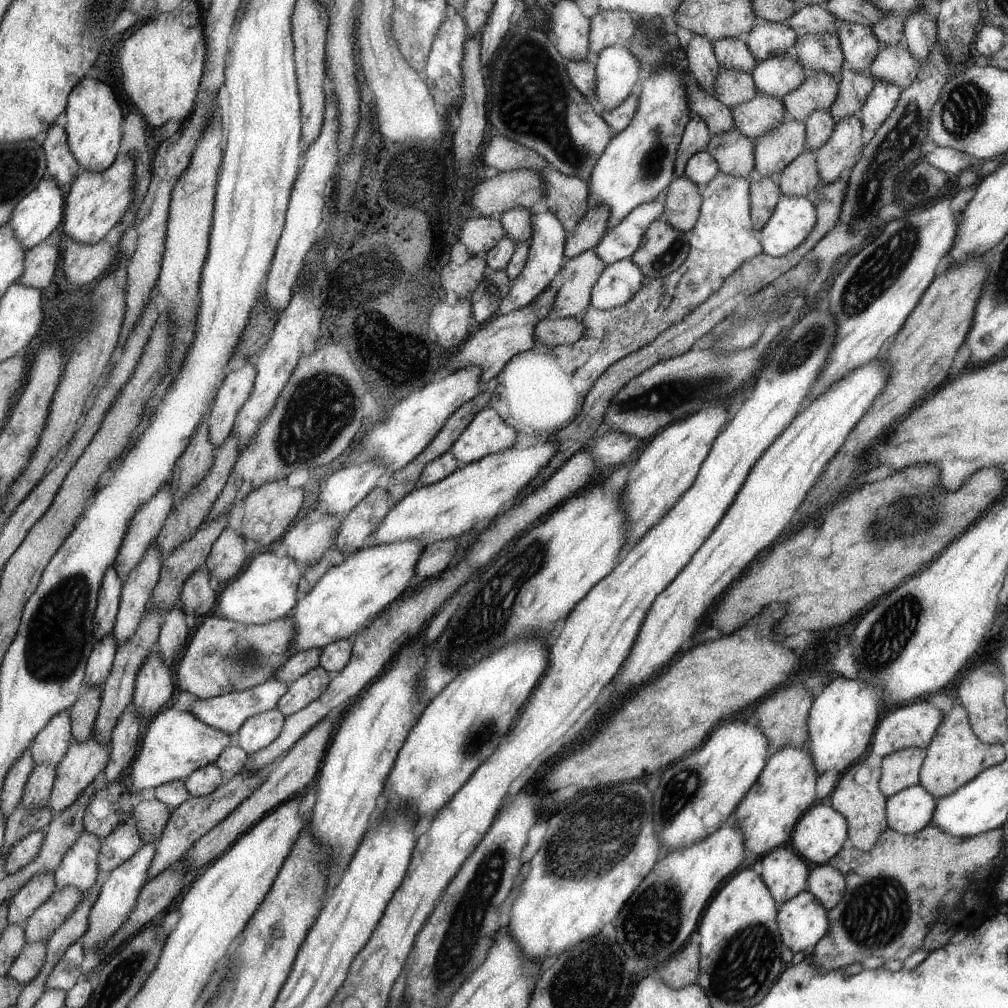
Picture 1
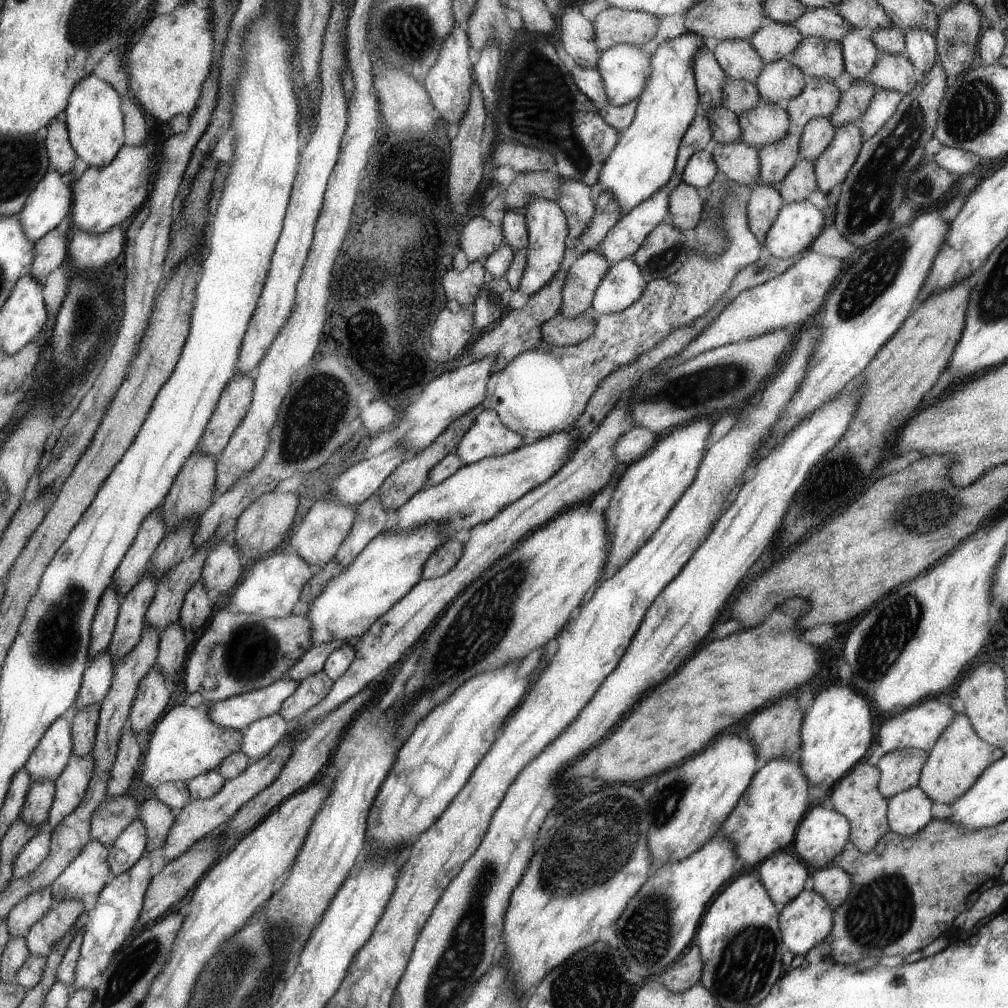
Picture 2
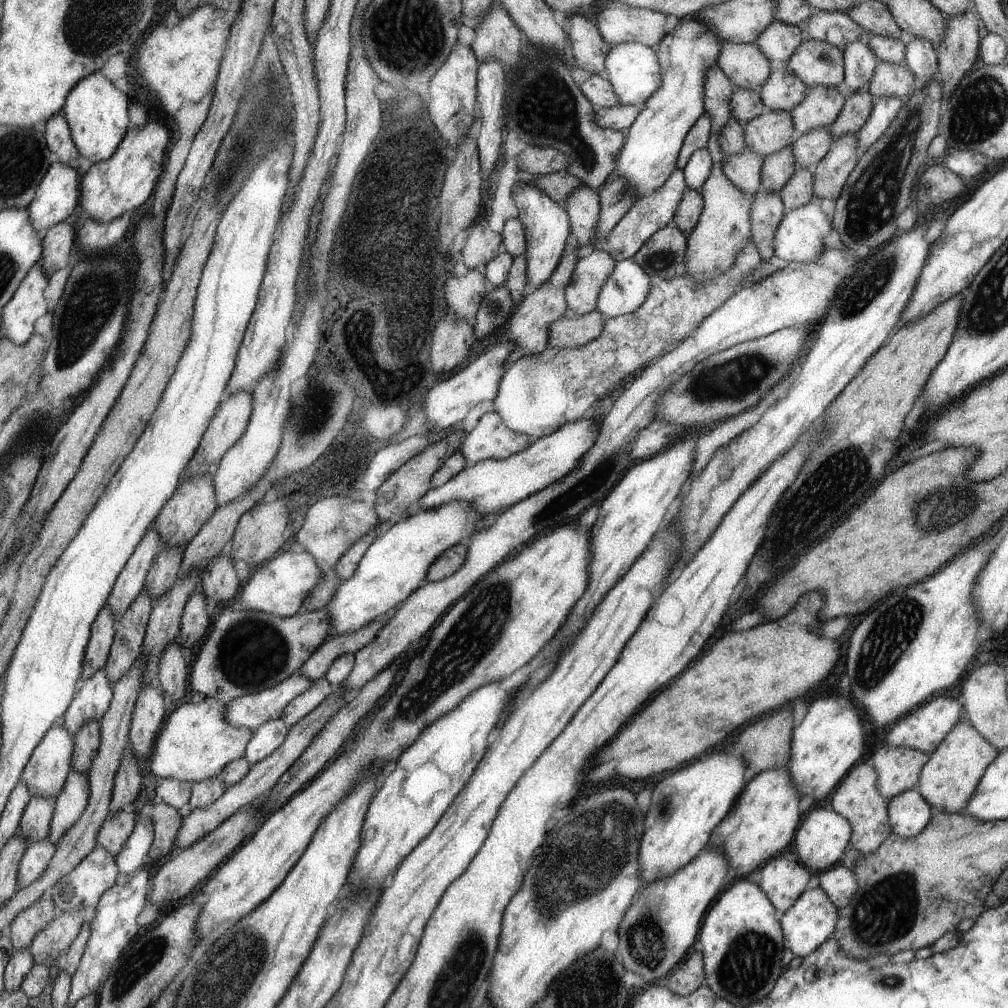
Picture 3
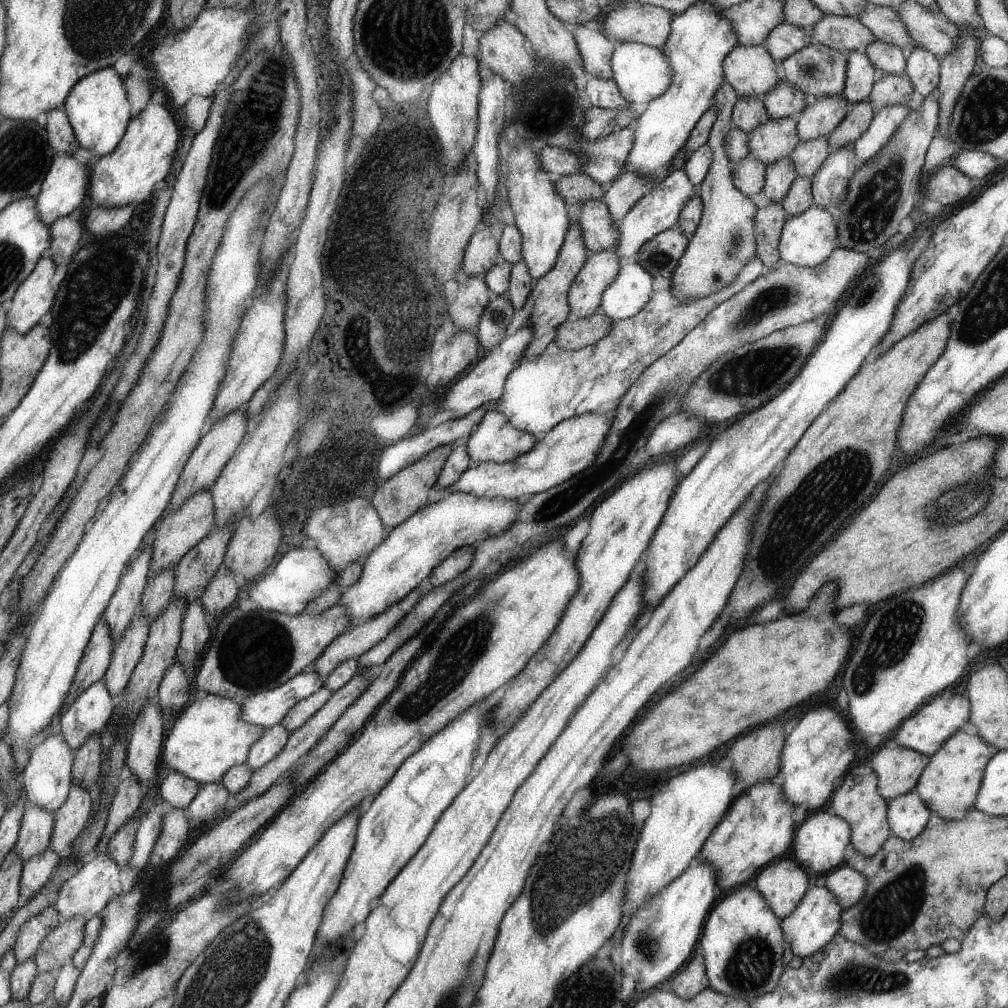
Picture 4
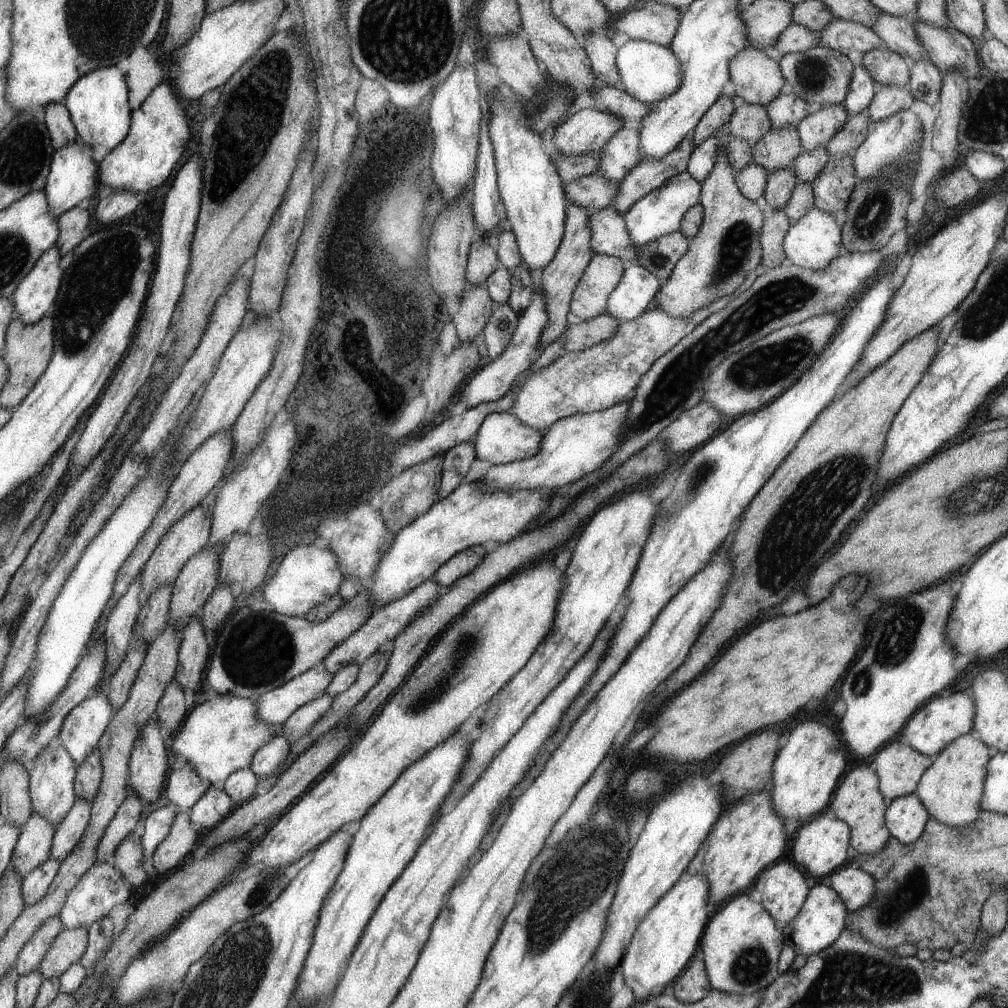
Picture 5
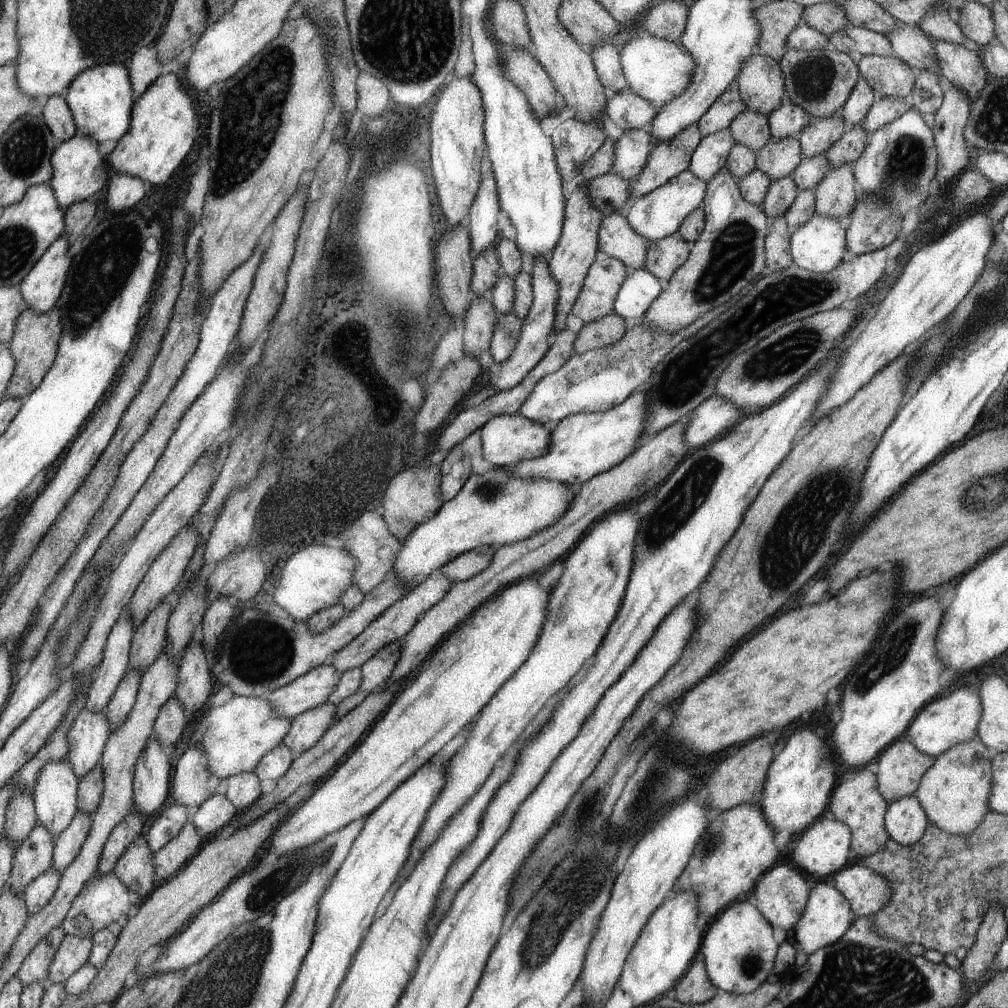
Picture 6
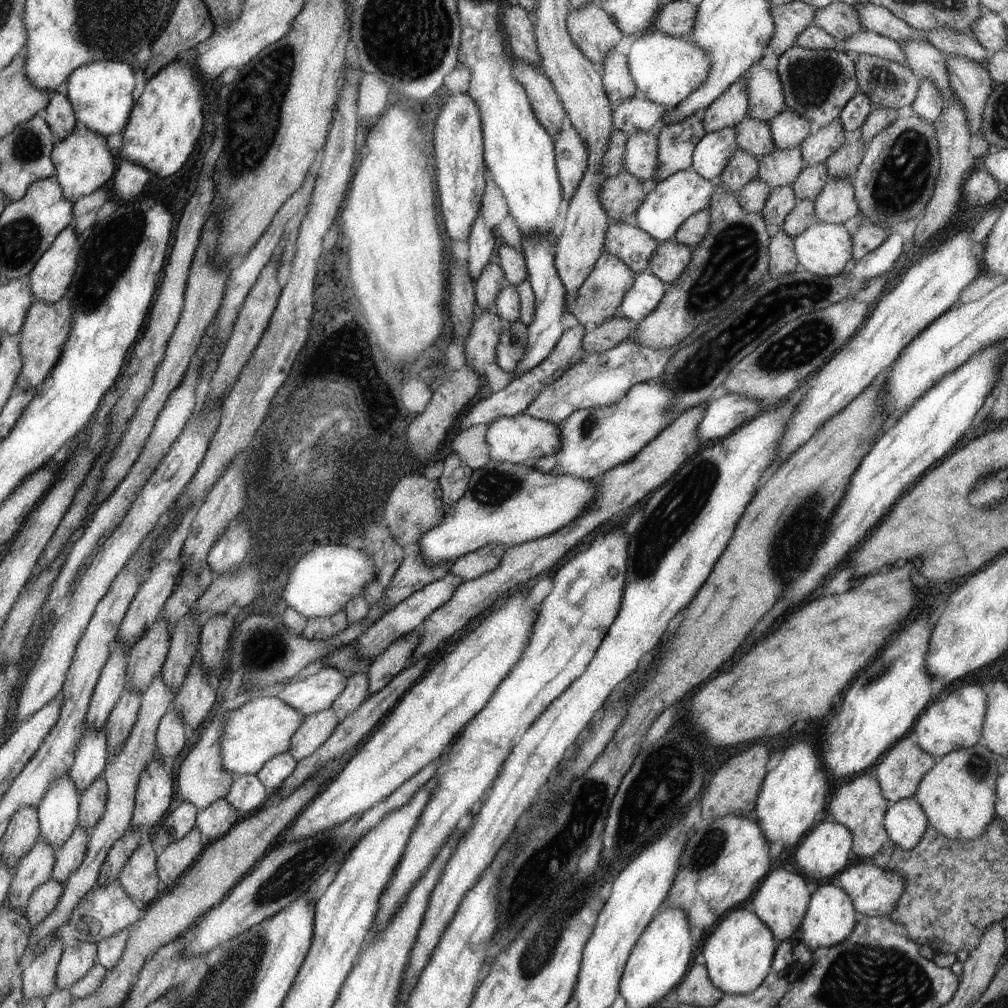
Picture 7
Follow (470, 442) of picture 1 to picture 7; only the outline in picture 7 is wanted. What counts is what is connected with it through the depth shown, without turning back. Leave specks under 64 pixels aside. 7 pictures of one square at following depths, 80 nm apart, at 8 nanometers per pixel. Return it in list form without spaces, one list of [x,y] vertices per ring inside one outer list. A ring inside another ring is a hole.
[[[525,413],[497,418],[488,427],[485,437],[490,445],[490,458],[496,462],[508,461],[523,465],[534,465],[537,460],[556,454],[561,449],[559,425],[528,416]]]

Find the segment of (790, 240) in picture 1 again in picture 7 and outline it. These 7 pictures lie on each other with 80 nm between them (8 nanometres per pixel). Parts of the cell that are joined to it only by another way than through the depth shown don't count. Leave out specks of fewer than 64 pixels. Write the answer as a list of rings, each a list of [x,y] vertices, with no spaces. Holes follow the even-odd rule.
[[[816,218],[810,228],[793,240],[793,247],[800,268],[814,276],[830,278],[844,272],[846,264],[852,258],[852,236],[844,226],[832,226]]]

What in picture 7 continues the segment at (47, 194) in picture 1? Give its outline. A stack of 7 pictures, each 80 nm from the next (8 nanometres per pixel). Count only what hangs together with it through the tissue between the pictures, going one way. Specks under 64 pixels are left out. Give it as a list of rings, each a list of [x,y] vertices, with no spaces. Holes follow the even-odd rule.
[[[78,126],[66,139],[56,142],[51,159],[55,161],[55,176],[60,180],[65,197],[72,202],[108,184],[108,180],[115,175],[114,170],[117,170],[114,154],[108,150],[104,135],[82,126]]]

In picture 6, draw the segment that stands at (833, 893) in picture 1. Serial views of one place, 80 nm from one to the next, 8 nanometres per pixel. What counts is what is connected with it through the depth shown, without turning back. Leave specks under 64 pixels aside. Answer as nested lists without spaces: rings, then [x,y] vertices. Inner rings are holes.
[[[852,864],[841,868],[830,882],[850,901],[855,918],[874,916],[893,893],[889,880],[867,865]]]

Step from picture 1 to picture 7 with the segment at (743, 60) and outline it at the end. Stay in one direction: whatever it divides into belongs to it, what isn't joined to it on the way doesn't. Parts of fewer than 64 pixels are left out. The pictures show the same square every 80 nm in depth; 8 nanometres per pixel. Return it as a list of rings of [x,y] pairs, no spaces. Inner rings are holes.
[[[758,62],[750,68],[746,76],[749,96],[747,116],[769,123],[786,108],[779,74],[776,70],[765,70]]]

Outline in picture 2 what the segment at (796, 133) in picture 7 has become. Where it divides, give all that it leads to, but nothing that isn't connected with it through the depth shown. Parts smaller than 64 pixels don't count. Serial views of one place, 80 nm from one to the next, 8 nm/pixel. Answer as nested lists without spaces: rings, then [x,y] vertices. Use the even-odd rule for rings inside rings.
[[[787,58],[766,63],[757,78],[759,96],[767,103],[782,104],[797,97],[807,86],[808,76]]]

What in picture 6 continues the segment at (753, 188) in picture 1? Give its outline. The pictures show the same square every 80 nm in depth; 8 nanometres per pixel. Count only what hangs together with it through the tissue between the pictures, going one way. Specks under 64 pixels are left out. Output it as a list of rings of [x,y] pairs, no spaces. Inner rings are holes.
[[[783,216],[773,219],[767,234],[767,265],[770,272],[785,269],[794,263],[789,249],[791,233]]]

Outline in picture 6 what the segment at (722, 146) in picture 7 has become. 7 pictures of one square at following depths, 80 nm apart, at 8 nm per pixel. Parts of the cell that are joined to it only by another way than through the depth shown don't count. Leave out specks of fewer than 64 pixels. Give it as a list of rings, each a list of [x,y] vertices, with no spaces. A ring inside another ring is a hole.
[[[729,129],[703,136],[692,153],[688,169],[696,177],[710,182],[726,166],[735,143]]]

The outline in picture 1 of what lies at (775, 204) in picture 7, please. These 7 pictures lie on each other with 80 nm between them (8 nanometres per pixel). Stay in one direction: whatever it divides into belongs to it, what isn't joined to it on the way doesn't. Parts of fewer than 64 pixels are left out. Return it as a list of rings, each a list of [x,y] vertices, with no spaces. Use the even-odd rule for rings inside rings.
[[[786,115],[778,128],[755,142],[755,168],[763,177],[779,174],[806,148],[806,125]]]

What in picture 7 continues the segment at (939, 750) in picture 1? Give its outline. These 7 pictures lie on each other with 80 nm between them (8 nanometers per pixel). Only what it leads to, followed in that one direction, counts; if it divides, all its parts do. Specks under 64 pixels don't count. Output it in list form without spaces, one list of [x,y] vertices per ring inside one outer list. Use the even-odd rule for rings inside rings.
[[[978,744],[949,752],[923,776],[914,796],[926,813],[929,826],[948,840],[975,841],[996,817],[996,787],[999,775],[997,757],[989,748]]]

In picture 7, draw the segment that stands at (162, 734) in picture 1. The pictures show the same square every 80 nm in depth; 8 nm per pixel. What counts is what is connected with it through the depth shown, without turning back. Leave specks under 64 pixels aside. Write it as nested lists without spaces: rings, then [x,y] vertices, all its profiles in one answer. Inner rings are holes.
[[[258,696],[232,711],[221,741],[220,752],[225,770],[228,769],[236,776],[257,775],[276,755],[290,752],[292,738],[303,726],[305,716],[280,697]]]

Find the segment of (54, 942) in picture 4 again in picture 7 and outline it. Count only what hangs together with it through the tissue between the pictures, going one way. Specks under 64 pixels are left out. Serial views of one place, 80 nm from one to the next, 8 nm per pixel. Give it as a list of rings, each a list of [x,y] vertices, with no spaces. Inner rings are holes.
[[[76,939],[63,943],[63,953],[57,966],[57,987],[68,990],[76,984],[97,962],[97,946]]]

